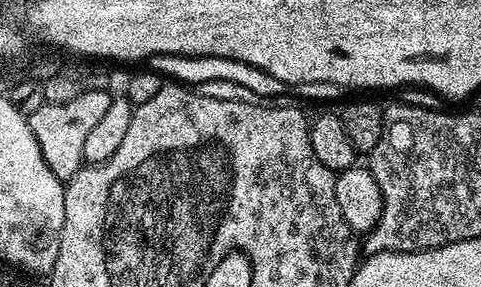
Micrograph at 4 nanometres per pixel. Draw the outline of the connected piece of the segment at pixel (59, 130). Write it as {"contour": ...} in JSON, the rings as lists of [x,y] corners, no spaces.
{"contour":[[[106,89],[84,91],[67,101],[46,101],[28,120],[32,135],[36,135],[36,143],[40,143],[40,155],[44,163],[63,183],[69,181],[72,175],[81,171],[84,164],[84,142],[92,131],[93,125],[108,111],[112,100]]]}

